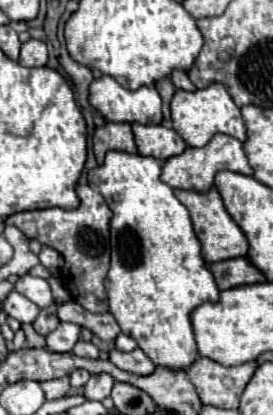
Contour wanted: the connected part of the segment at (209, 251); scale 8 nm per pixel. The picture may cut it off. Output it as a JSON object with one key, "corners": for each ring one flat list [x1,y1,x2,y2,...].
{"corners":[[212,187,208,193,198,193,198,191,174,191,176,197,180,199,182,205,186,205,186,209,190,211,190,219,196,231,196,237,202,243,202,255,208,263,218,263,218,261,228,261,234,257,246,257,248,253,248,241,242,233,242,229,232,221,232,217,226,213,224,205,222,205,222,197,216,191,216,187]]}

